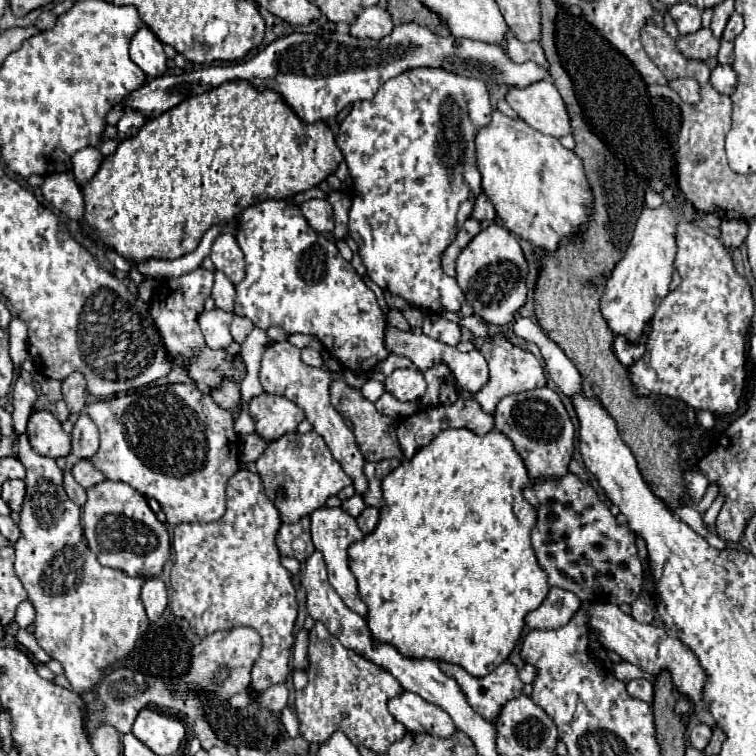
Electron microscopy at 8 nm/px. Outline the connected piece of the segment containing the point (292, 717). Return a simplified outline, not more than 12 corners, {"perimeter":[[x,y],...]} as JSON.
{"perimeter":[[289,707],[283,709],[283,725],[289,737],[299,735],[299,721]]}

